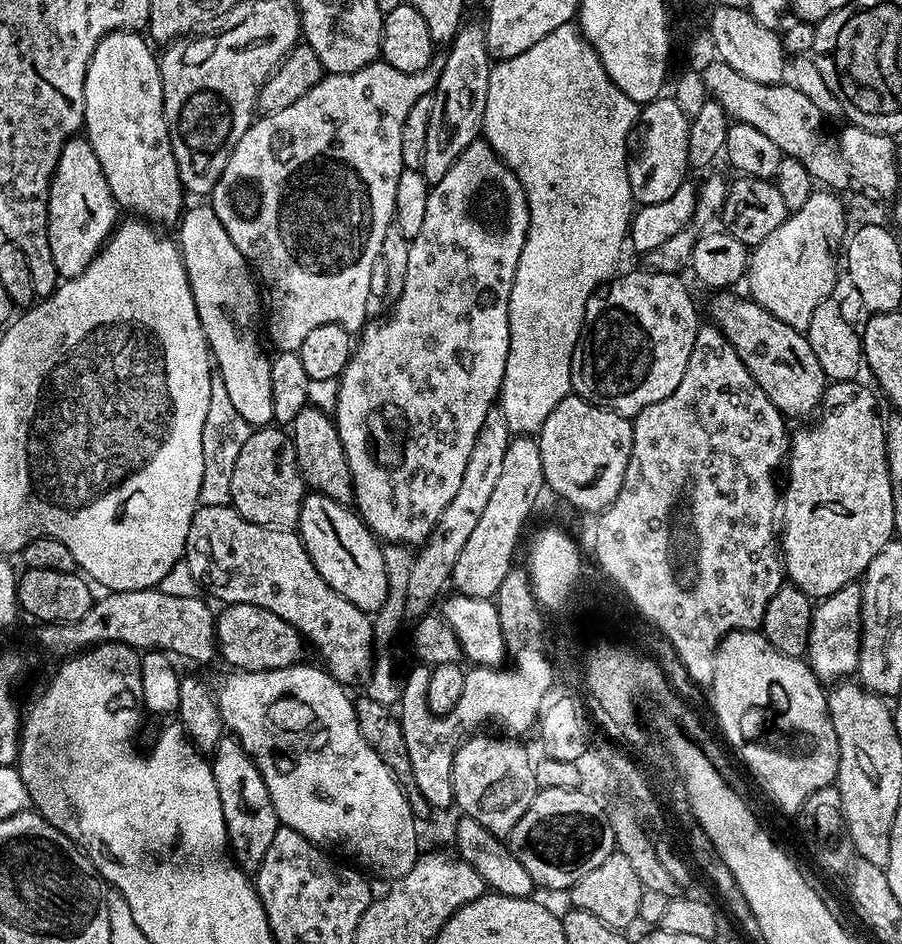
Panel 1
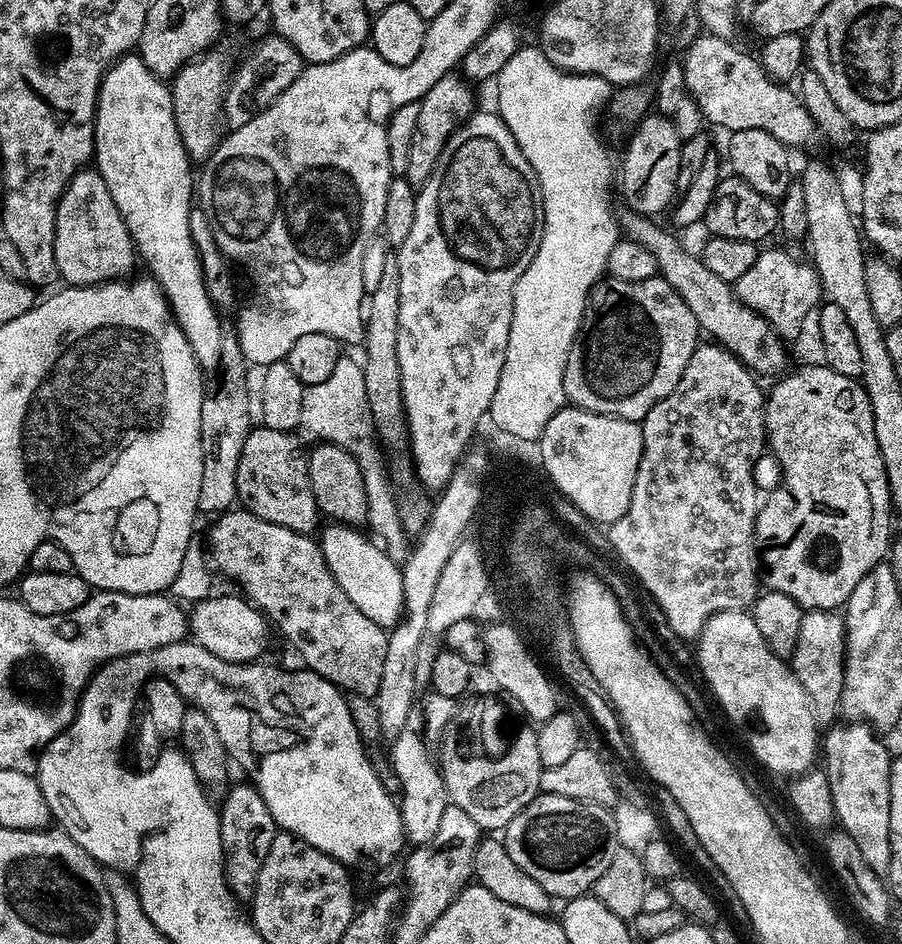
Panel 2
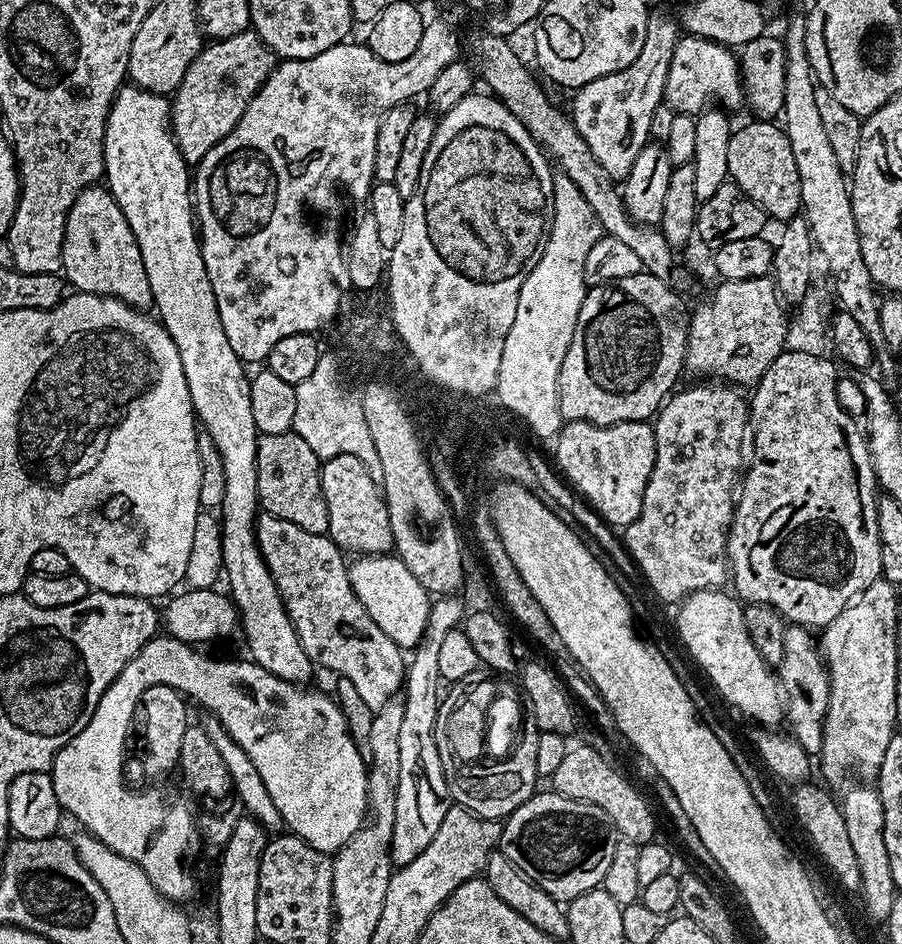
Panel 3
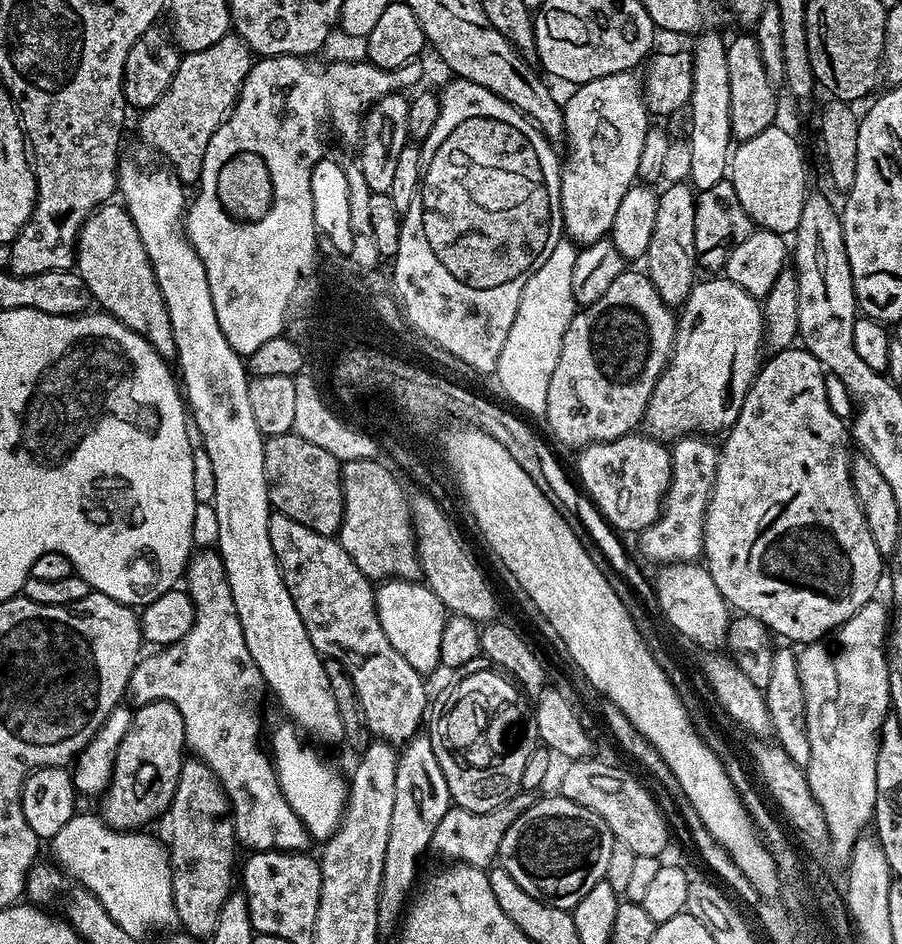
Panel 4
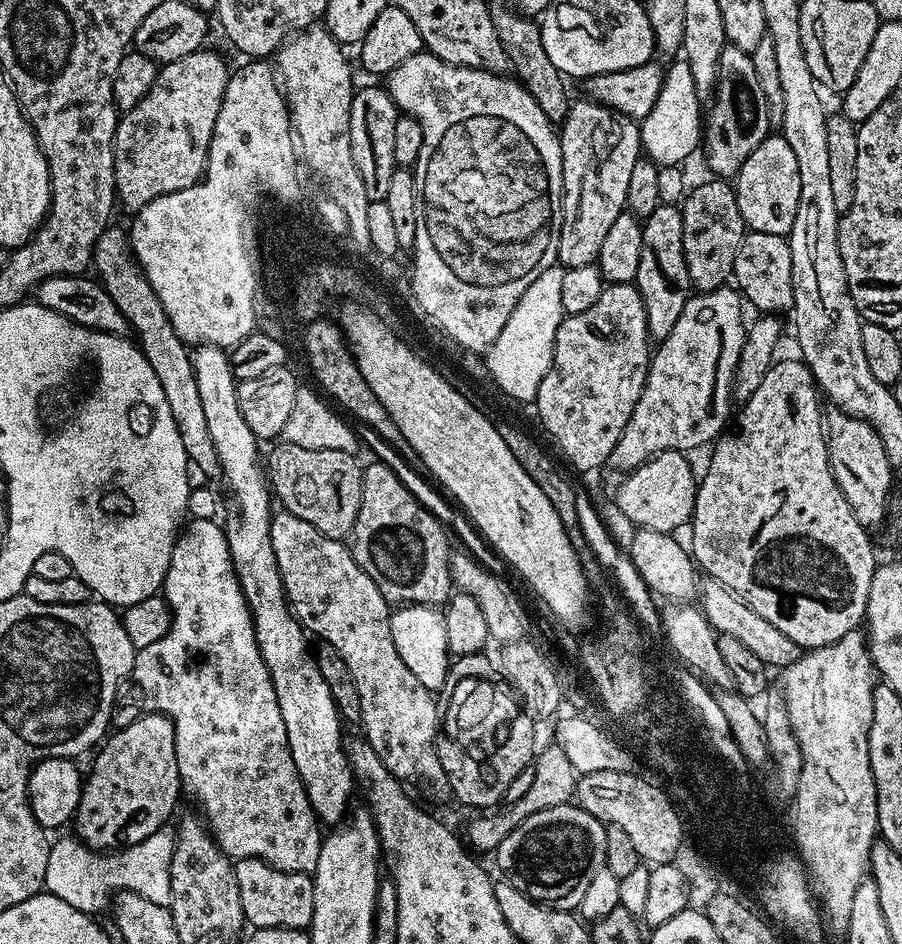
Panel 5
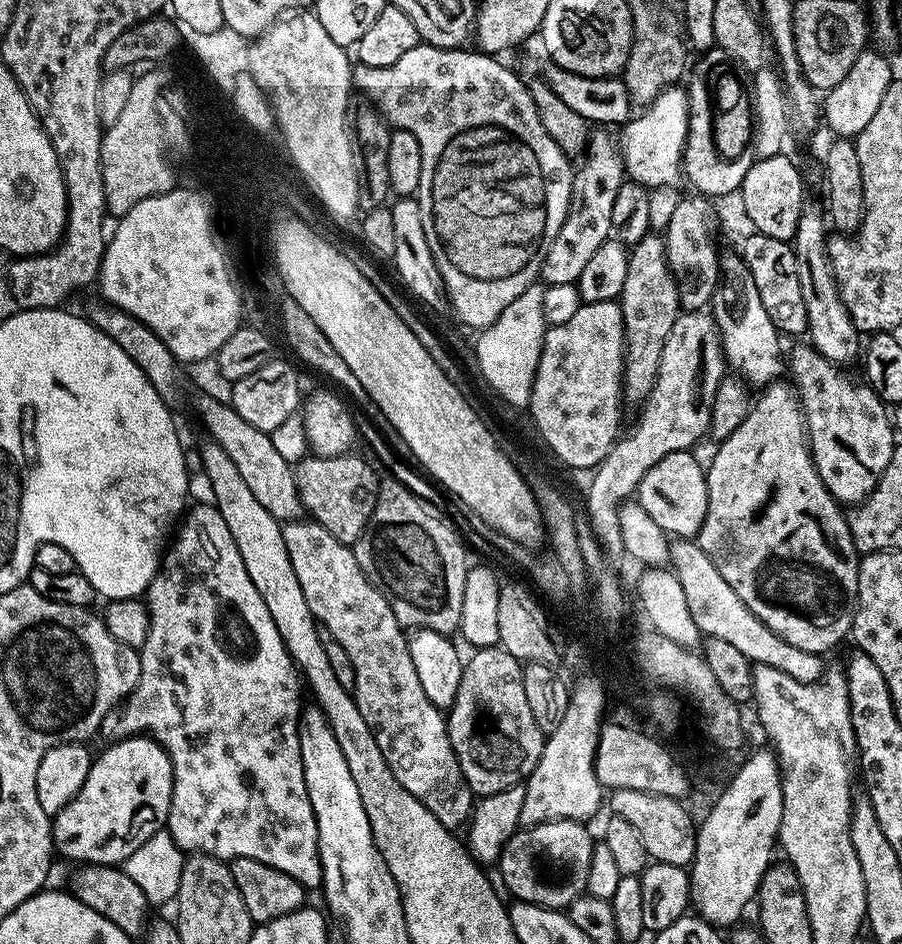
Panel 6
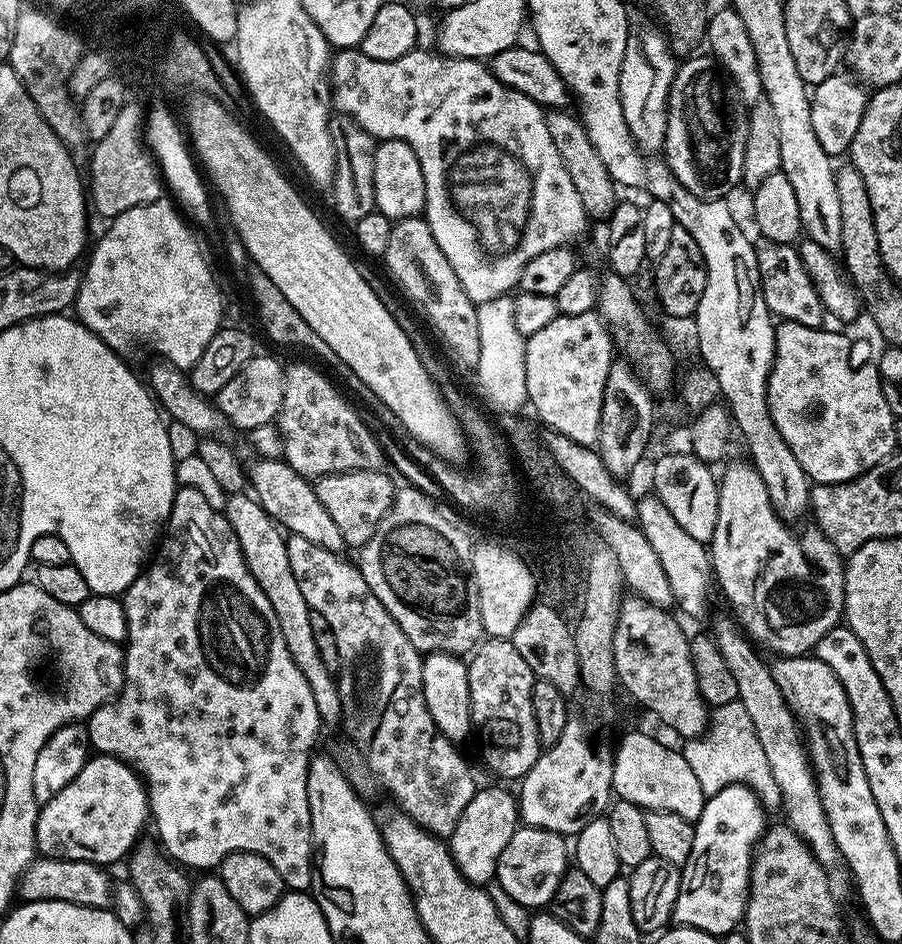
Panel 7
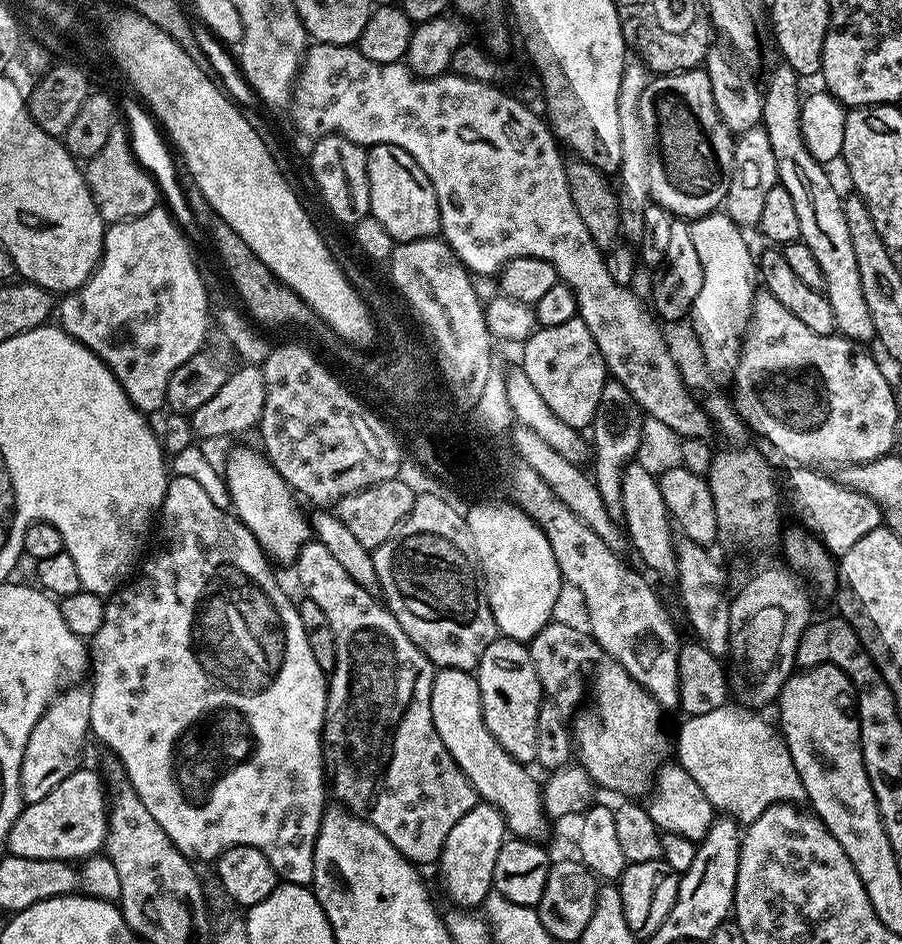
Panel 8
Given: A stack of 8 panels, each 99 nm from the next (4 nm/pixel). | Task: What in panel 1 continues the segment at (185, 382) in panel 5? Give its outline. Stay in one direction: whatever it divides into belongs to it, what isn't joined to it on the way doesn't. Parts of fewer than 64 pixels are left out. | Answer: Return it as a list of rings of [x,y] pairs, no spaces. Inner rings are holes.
[[[87,139],[67,140],[48,191],[50,254],[54,254],[54,266],[60,277],[73,280],[90,266],[117,227],[116,212],[118,205],[110,194],[106,174],[102,174],[98,154],[94,154]]]

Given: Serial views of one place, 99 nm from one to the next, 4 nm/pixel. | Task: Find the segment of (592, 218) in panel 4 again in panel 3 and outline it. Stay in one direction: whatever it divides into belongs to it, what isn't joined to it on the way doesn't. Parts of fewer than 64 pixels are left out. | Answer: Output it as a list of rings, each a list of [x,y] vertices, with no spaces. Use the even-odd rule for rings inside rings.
[[[653,7],[648,14],[646,22],[646,42],[642,42],[642,54],[626,70],[618,70],[614,74],[606,74],[602,78],[594,78],[594,82],[586,82],[581,88],[575,89],[570,107],[570,119],[573,126],[586,138],[586,146],[590,146],[590,154],[598,162],[602,162],[602,170],[610,174],[613,180],[620,182],[630,174],[630,166],[634,166],[634,158],[643,150],[644,145],[649,143],[650,118],[653,117],[655,108],[660,105],[664,98],[666,86],[666,74],[670,70],[670,62],[674,50],[678,46],[682,35],[682,29],[677,17],[672,16],[664,8]]]

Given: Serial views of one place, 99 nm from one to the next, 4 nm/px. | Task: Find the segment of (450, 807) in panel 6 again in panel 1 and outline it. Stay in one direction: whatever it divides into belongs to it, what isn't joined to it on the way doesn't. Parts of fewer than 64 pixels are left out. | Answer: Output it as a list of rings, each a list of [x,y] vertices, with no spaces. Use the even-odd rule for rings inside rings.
[[[223,504],[222,506],[200,506],[193,515],[190,524],[190,551],[186,561],[194,577],[199,577],[203,568],[212,568],[216,564],[217,576],[213,580],[203,581],[202,588],[221,605],[249,604],[260,606],[270,613],[278,615],[300,632],[303,639],[316,647],[320,655],[319,663],[325,672],[345,686],[359,684],[364,686],[371,678],[373,666],[372,621],[369,613],[363,612],[354,603],[347,601],[340,593],[336,593],[326,579],[322,578],[311,561],[310,554],[304,549],[303,542],[295,531],[278,530],[258,526],[254,522],[246,522],[236,509]]]

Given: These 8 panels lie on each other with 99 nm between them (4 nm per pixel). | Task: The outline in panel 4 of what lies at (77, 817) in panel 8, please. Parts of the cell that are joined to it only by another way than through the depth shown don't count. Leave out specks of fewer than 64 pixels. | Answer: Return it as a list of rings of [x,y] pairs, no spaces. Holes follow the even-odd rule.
[[[155,700],[135,709],[129,732],[116,750],[112,763],[112,779],[102,793],[104,801],[98,809],[105,824],[119,832],[145,827],[151,816],[163,817],[172,805],[178,774],[186,759],[184,723],[178,706]]]

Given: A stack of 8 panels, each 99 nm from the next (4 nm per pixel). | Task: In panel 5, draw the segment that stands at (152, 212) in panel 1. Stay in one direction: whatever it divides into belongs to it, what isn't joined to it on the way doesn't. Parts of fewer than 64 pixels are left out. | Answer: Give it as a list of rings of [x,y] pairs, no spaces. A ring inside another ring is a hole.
[[[205,344],[192,352],[192,365],[198,394],[202,397],[202,410],[206,414],[206,426],[210,429],[210,438],[214,438],[214,448],[218,450],[220,470],[223,479],[228,479],[228,488],[236,503],[236,513],[226,523],[230,558],[240,580],[242,594],[252,609],[254,634],[266,662],[266,670],[270,670],[274,694],[278,694],[278,710],[282,710],[282,722],[286,722],[290,754],[317,817],[325,825],[336,826],[349,811],[348,799],[354,785],[352,767],[344,753],[345,741],[340,740],[340,711],[334,706],[334,698],[330,698],[330,686],[326,686],[322,679],[310,644],[308,648],[309,637],[300,627],[300,621],[292,613],[288,597],[284,595],[274,546],[270,546],[270,485],[262,467],[262,456],[256,453],[258,441],[250,426],[246,426],[242,410],[238,410],[238,381],[232,374],[229,353]]]

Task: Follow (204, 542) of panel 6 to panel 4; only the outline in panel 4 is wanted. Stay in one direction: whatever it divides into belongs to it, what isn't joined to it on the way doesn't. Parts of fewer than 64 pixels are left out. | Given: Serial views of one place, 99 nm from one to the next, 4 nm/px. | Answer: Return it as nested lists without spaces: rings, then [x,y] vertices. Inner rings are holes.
[[[200,550],[189,560],[186,569],[186,591],[188,597],[191,598],[193,606],[196,607],[196,617],[194,618],[194,626],[190,626],[190,630],[186,634],[184,640],[179,640],[177,644],[169,644],[161,647],[153,656],[145,655],[143,659],[137,663],[132,677],[128,683],[128,692],[130,696],[136,699],[137,705],[149,704],[155,700],[165,700],[174,706],[178,706],[178,714],[182,714],[182,722],[184,723],[184,743],[187,751],[191,753],[195,759],[206,762],[206,766],[210,766],[210,770],[214,770],[214,774],[219,778],[220,784],[224,787],[224,793],[228,796],[228,803],[232,805],[232,821],[236,823],[236,839],[241,845],[244,844],[248,850],[252,852],[265,852],[266,850],[276,850],[277,852],[302,852],[305,851],[310,844],[310,837],[306,826],[302,822],[302,818],[298,818],[298,814],[294,814],[294,810],[290,806],[290,802],[286,802],[286,798],[280,789],[280,783],[276,777],[276,766],[272,762],[272,757],[260,745],[260,712],[256,709],[256,702],[260,698],[260,688],[265,687],[265,682],[260,677],[258,666],[254,666],[254,658],[250,658],[250,650],[246,650],[246,638],[242,638],[242,622],[238,622],[238,610],[234,606],[234,598],[230,594],[230,582],[228,576],[224,573],[224,563],[220,557],[220,553],[215,550]]]

